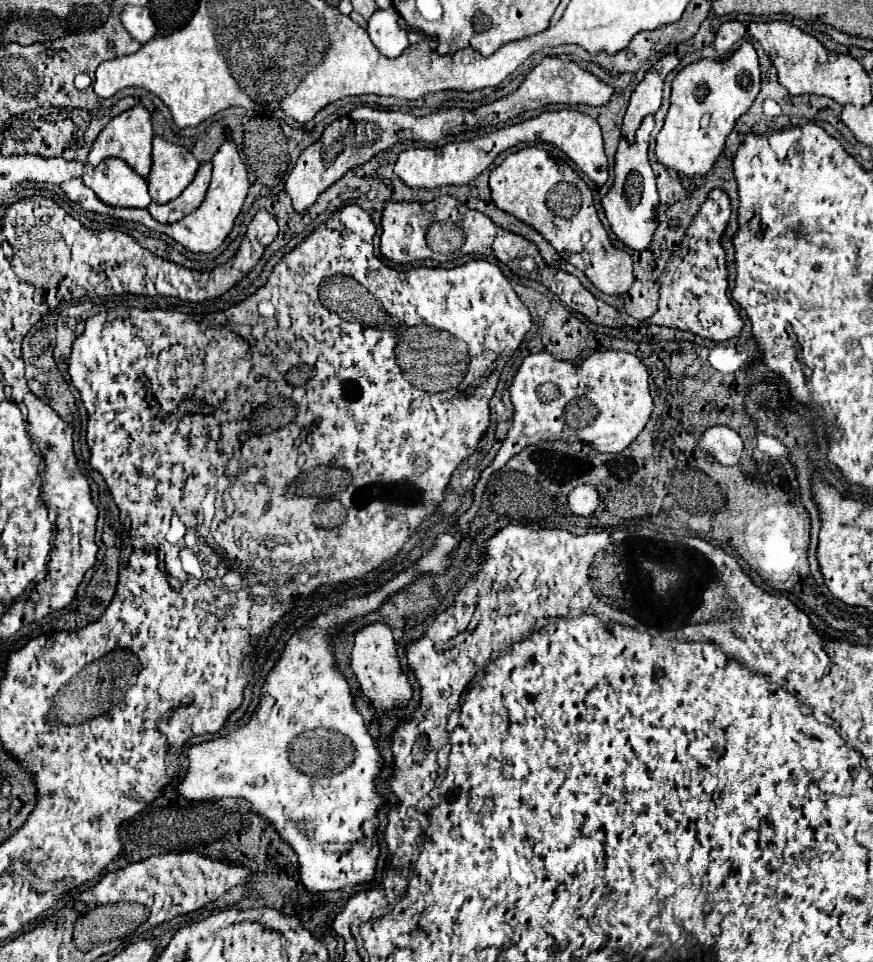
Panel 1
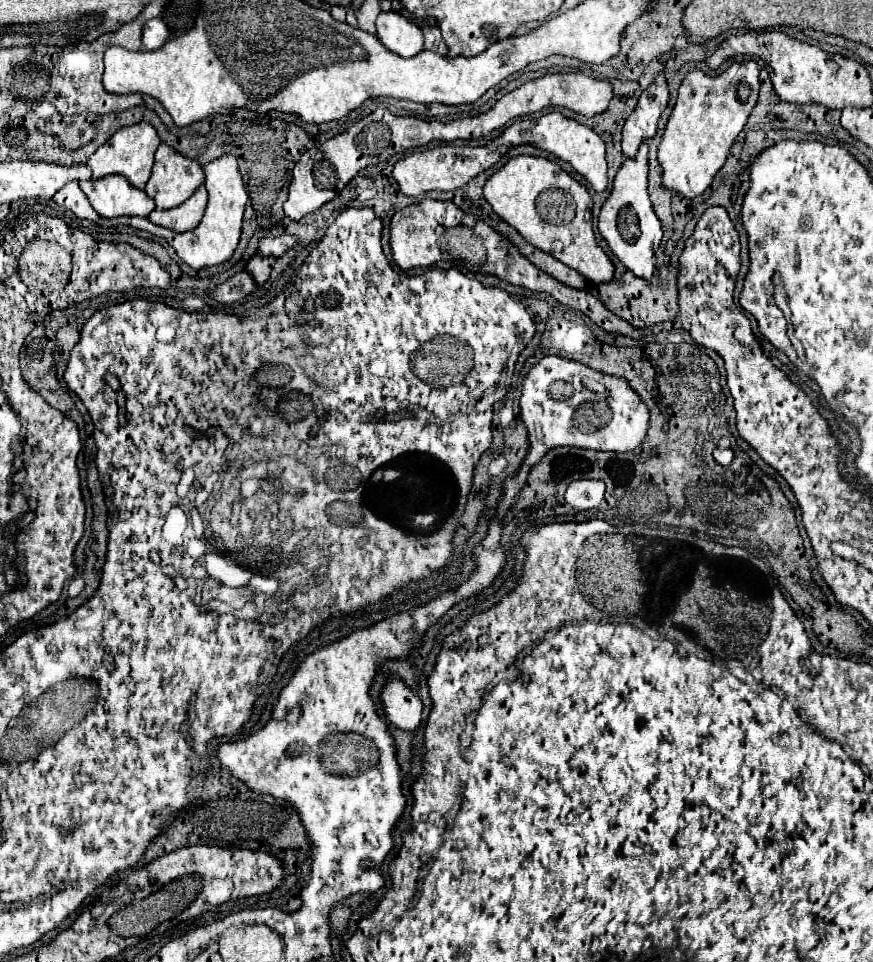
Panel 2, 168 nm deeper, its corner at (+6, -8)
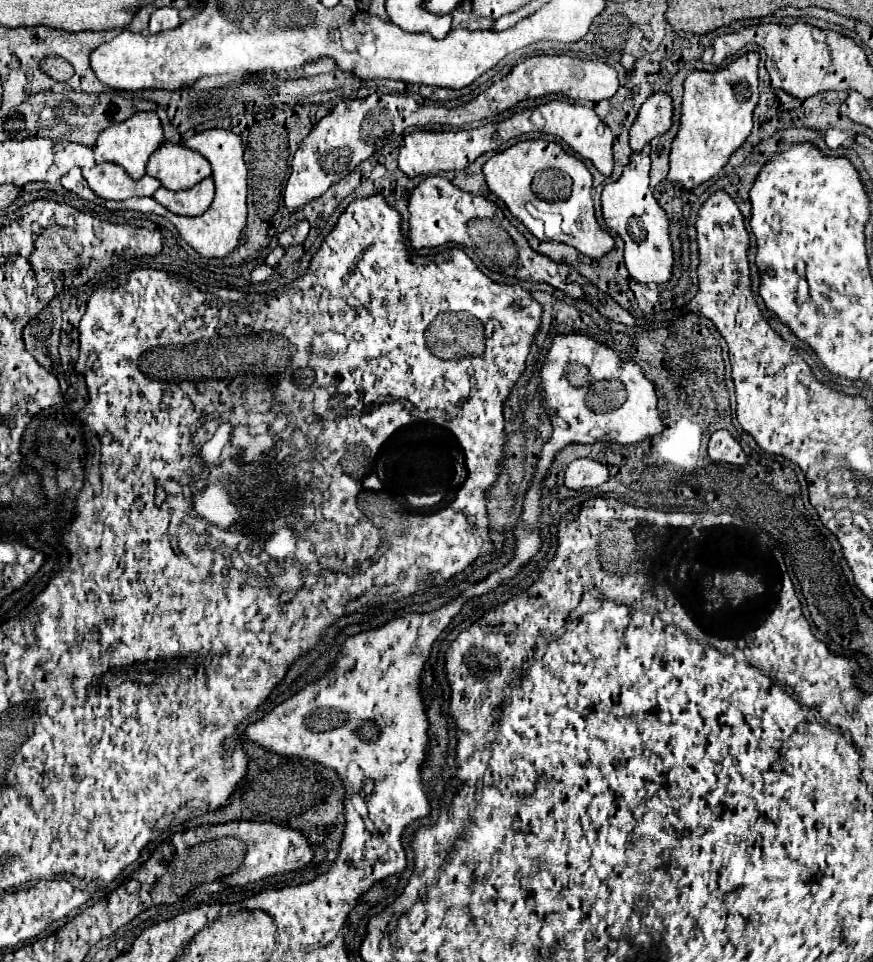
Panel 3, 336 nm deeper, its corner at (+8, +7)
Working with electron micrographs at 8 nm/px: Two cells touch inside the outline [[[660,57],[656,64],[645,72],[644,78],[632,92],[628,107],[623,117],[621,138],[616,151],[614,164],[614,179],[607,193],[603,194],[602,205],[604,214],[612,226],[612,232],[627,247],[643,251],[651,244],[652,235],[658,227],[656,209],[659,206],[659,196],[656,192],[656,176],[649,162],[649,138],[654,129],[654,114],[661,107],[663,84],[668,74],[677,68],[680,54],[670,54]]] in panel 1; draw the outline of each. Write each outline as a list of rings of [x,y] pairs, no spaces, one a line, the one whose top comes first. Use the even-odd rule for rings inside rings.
[[[670,52],[660,57],[658,62],[645,72],[644,78],[632,92],[621,129],[621,135],[629,141],[634,140],[635,132],[642,123],[642,119],[656,114],[661,107],[665,78],[677,68],[680,58],[680,54],[670,54]]]
[[[654,115],[645,116],[635,132],[634,140],[629,141],[621,135],[616,151],[614,179],[607,193],[603,194],[602,205],[604,214],[612,226],[612,232],[627,247],[643,251],[651,244],[652,235],[658,227],[656,209],[659,196],[656,192],[656,176],[649,162],[649,138],[654,129]]]

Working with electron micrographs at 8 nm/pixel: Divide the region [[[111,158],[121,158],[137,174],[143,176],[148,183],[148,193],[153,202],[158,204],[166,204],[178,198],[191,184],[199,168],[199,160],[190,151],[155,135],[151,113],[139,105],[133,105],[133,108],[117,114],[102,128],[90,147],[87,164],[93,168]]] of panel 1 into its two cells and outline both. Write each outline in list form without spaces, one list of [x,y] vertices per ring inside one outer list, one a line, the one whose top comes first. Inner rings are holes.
[[[133,105],[133,108],[125,110],[114,116],[108,124],[98,133],[98,137],[92,143],[87,156],[87,164],[91,168],[98,166],[100,162],[111,158],[121,158],[125,164],[145,179],[152,167],[152,139],[155,130],[152,126],[151,113],[144,106]]]
[[[155,135],[152,139],[152,167],[146,177],[153,202],[166,204],[178,198],[191,184],[199,160],[179,144]]]

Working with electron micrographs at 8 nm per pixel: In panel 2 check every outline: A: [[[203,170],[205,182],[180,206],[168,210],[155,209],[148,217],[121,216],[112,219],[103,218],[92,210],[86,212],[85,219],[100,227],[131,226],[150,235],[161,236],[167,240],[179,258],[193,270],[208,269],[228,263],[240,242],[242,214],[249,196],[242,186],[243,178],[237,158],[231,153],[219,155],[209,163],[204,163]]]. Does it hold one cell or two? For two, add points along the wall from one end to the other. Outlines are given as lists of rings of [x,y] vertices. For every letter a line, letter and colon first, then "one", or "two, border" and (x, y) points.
A: two, border (204, 184), (208, 194), (206, 207), (199, 223), (190, 230), (174, 231), (146, 217)

